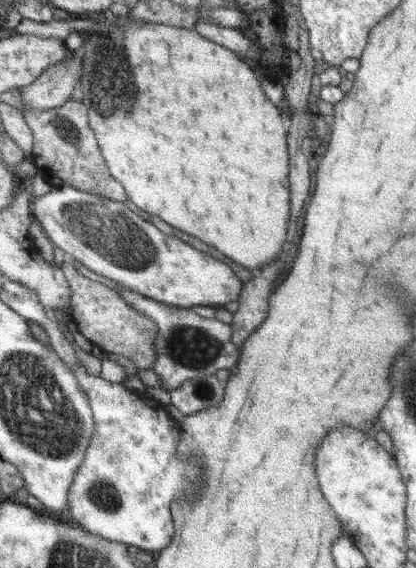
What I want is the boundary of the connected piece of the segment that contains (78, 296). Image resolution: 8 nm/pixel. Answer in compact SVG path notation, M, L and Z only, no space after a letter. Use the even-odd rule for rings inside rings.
M69 257L60 265L60 269L69 281L71 321L77 324L79 333L89 339L104 358L110 354L123 355L141 369L151 369L157 359L157 352L153 348L153 341L157 337L157 324L153 318L129 306L129 302L117 292L117 288L109 288L81 275Z

